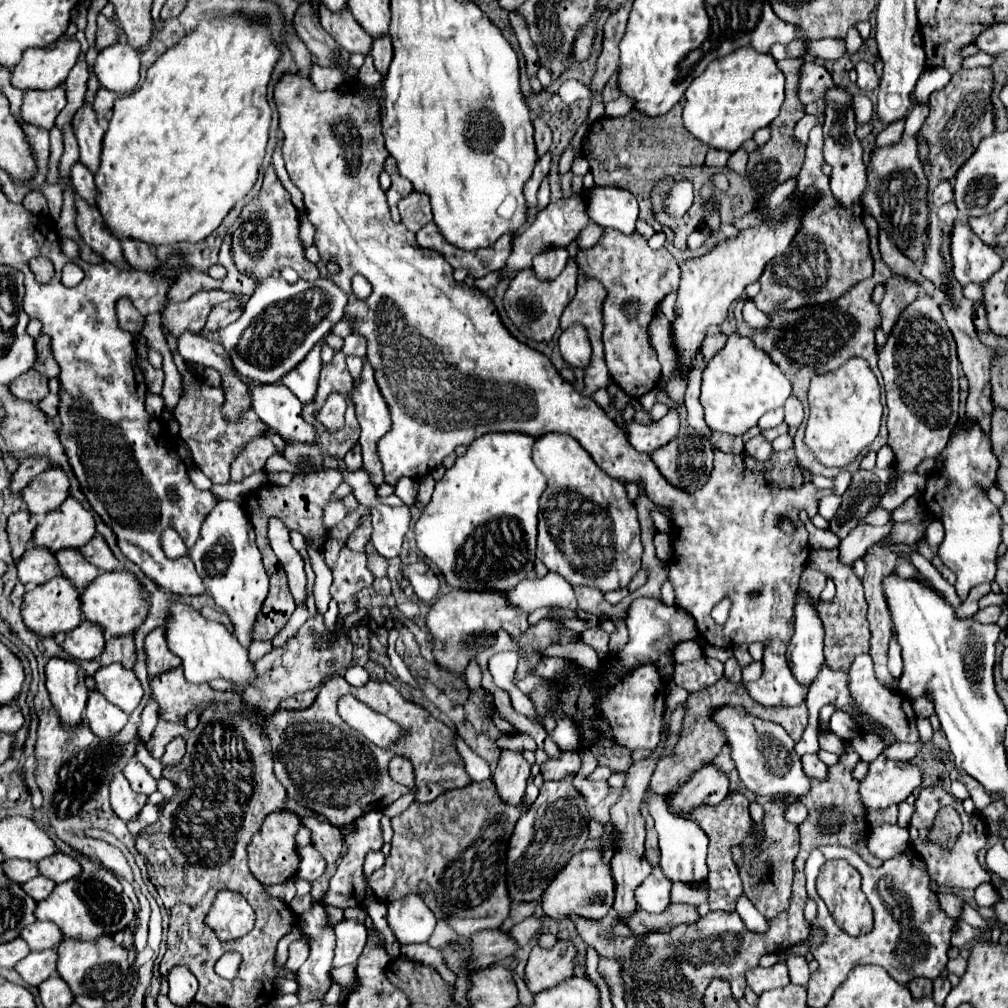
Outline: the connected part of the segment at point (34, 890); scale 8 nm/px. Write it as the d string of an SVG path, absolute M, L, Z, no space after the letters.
M36 876L34 880L28 880L22 888L24 888L24 892L28 894L28 896L32 896L36 902L40 902L40 900L44 900L44 898L48 898L50 896L50 892L54 890L54 882L52 880L48 880L48 878L44 878L44 876Z

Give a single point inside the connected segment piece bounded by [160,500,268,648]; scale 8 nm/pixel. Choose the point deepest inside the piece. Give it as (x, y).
(226, 557)

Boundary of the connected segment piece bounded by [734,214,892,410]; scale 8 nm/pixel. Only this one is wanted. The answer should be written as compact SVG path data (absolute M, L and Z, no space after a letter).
M864 214L864 224L870 234L870 252L874 258L874 274L862 282L858 282L850 292L840 296L838 300L824 302L824 304L806 304L796 310L778 310L768 318L768 326L764 330L754 330L748 326L742 318L744 302L740 300L734 308L736 322L738 322L738 334L746 336L754 342L756 348L764 350L772 362L784 372L784 376L792 382L792 394L802 402L806 410L806 398L808 398L808 386L812 376L816 374L828 374L840 368L850 358L864 358L874 372L878 372L876 366L876 348L874 348L874 328L880 324L878 306L870 302L872 288L876 282L888 280L892 276L892 270L884 264L878 252L878 224L872 220L872 216Z

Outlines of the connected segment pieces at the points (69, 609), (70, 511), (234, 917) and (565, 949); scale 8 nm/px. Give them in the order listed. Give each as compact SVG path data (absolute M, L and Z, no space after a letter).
M56 576L48 584L28 590L24 594L24 602L20 606L20 612L22 612L22 620L24 620L26 628L38 636L46 638L46 636L54 636L58 632L66 634L82 622L80 592L76 592L76 588L72 588L72 584L68 584L68 580L64 580L64 576Z
M70 496L58 510L52 510L44 516L30 542L36 548L58 552L62 548L82 548L92 540L94 532L96 528L92 514L86 512L82 504Z
M220 890L206 914L206 924L216 932L218 940L236 940L254 928L254 910L242 894Z
M558 940L550 950L534 946L524 972L528 990L532 994L538 994L568 980L574 972L574 956L576 950L570 940Z

